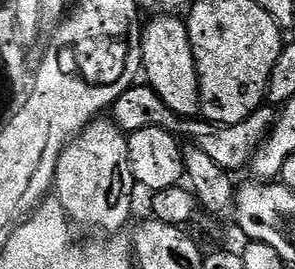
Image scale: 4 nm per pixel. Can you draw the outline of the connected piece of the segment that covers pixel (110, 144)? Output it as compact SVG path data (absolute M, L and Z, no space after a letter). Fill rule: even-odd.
M101 116L73 138L62 152L56 169L54 183L55 195L59 198L64 210L68 213L68 221L75 224L81 231L101 230L104 234L116 234L132 218L132 197L138 191L138 183L132 165L125 131L116 125L115 121Z

